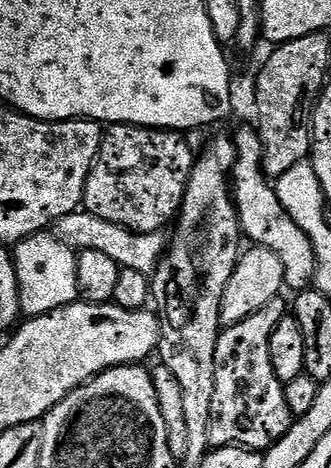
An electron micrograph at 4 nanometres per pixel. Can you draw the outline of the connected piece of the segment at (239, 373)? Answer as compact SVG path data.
M283 297L270 300L266 308L258 308L254 316L246 316L233 326L221 329L214 352L214 408L210 412L208 445L243 446L263 452L270 449L292 427L290 404L286 404L284 383L278 380L274 364L270 364L270 335L290 310Z

